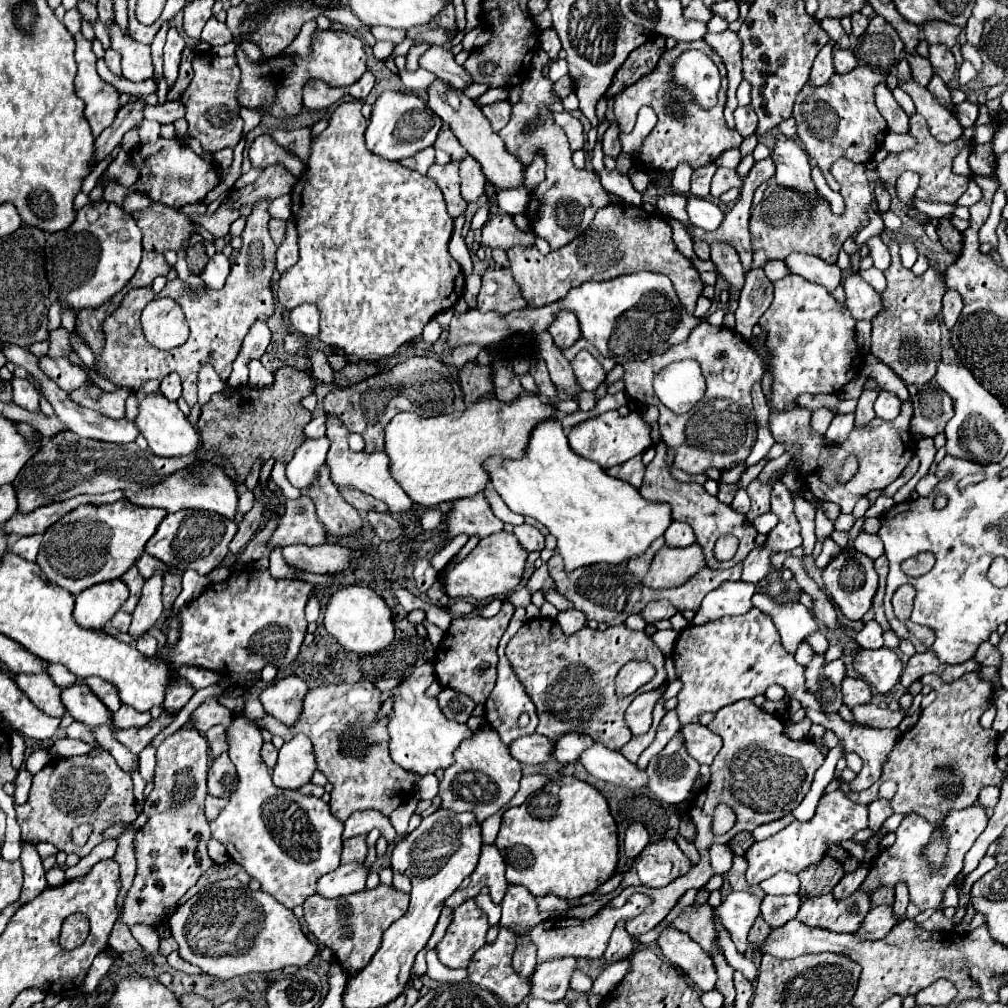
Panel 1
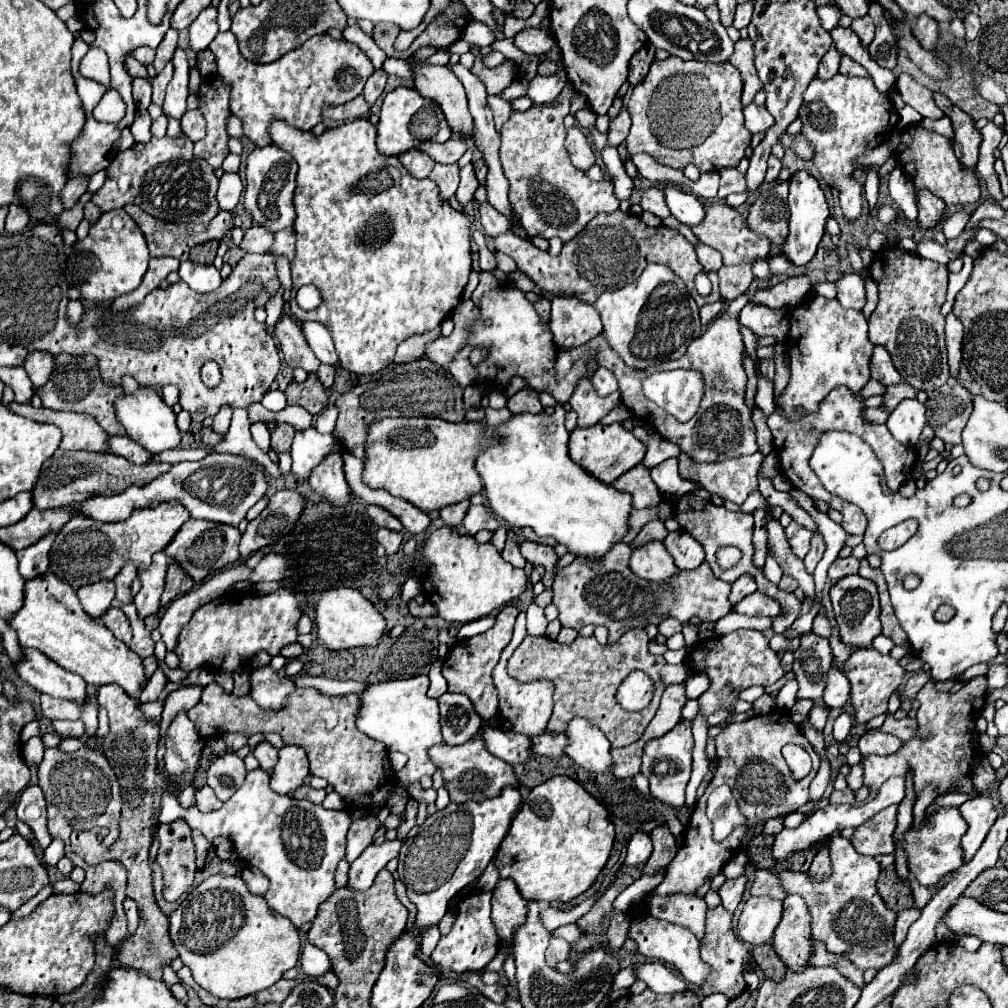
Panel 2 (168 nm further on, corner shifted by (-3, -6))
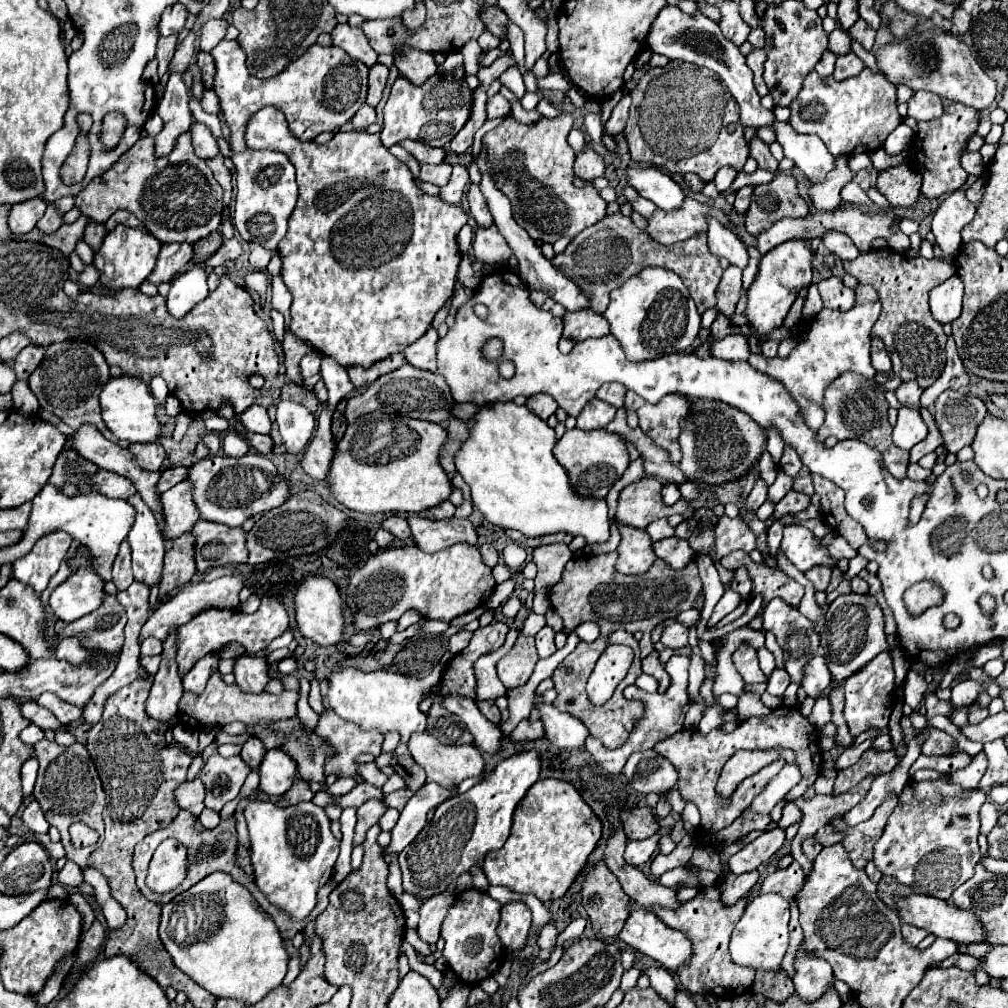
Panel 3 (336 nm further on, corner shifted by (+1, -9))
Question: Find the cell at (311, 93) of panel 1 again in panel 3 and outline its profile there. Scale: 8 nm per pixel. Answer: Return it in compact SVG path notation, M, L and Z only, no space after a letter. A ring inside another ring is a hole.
M363 104L357 114L351 118L351 124L355 130L365 130L369 124L375 122L375 110L369 104Z

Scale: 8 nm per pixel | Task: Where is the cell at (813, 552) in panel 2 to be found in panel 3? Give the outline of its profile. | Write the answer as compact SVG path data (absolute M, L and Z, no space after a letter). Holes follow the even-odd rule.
M813 566L811 570L805 572L805 576L813 582L815 590L825 590L831 580L831 568L829 566Z

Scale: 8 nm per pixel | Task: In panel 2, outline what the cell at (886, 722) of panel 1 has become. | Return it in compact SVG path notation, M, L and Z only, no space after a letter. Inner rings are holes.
M887 715L881 731L883 733L891 733L895 737L899 737L903 743L907 743L909 739L917 737L917 719L911 719L911 717L905 717L905 719L895 719L893 715Z

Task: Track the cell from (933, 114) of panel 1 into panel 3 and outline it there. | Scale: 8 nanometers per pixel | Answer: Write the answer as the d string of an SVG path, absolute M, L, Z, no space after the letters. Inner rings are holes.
M915 92L913 98L907 102L909 104L909 116L919 120L933 120L943 114L943 104L937 94L931 92Z

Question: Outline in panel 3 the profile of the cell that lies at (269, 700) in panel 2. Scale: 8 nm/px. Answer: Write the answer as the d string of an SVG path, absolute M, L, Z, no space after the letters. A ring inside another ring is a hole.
M241 656L235 662L235 682L243 692L259 694L265 692L265 686L269 684L271 676L267 674L267 662L265 658L255 658L255 656Z

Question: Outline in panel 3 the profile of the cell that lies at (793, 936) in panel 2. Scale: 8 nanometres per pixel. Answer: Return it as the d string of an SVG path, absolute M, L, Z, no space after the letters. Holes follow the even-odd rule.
M799 946L795 954L793 984L803 1000L817 1000L825 992L825 988L833 984L833 970L827 960L815 958L813 954L807 954L803 946Z

